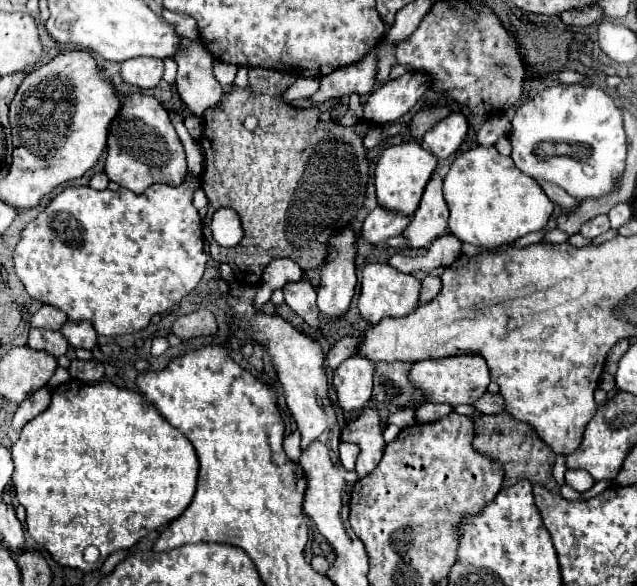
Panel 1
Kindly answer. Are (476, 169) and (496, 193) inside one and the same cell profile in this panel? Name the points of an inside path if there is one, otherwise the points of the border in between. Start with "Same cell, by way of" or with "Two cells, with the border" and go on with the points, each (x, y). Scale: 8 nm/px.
Same cell, by way of (482, 184)

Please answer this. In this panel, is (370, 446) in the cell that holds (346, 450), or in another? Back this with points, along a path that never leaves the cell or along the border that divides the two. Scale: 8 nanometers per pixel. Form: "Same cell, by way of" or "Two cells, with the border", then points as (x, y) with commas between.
Two cells, with the border (340, 442), (354, 442), (359, 446), (360, 453), (356, 460), (355, 470)

